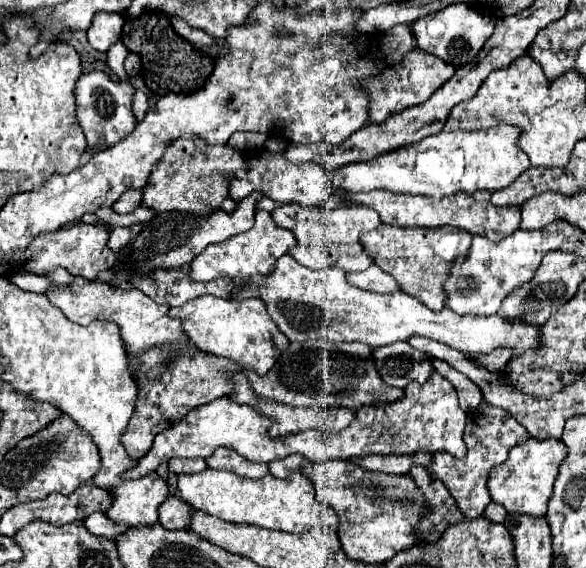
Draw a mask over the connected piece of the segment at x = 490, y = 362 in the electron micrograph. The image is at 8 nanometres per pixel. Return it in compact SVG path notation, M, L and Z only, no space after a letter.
M497 349L495 353L491 353L491 357L479 357L475 359L479 365L483 365L485 369L491 371L503 371L503 367L507 365L507 361L511 359L511 353L507 353L507 349Z

